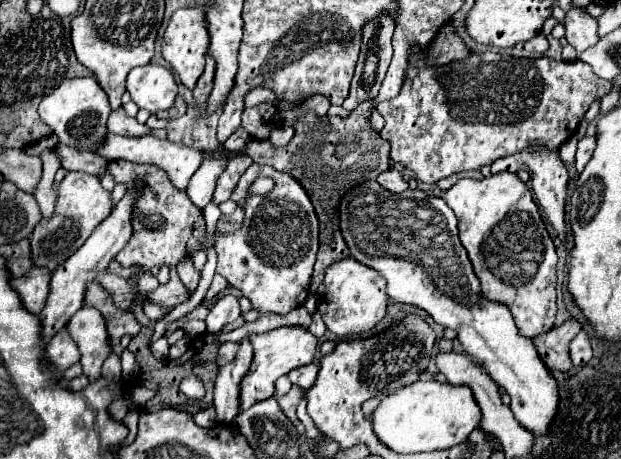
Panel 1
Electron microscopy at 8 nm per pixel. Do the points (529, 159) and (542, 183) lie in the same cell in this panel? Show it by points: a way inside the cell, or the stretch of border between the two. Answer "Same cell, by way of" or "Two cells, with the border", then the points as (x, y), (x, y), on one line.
Same cell, by way of (541, 172)

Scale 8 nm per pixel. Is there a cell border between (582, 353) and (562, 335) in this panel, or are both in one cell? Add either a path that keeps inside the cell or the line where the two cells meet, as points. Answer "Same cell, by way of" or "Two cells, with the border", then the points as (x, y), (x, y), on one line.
Two cells, with the border (574, 367), (570, 356), (569, 345), (583, 328)

